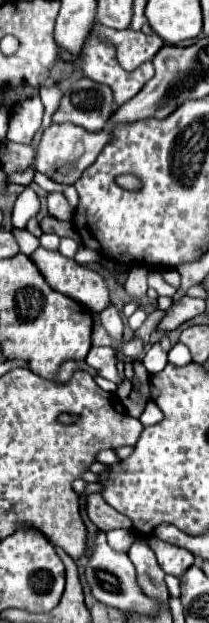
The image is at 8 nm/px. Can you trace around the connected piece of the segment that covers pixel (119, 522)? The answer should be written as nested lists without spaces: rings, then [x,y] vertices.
[[[91,493],[87,497],[87,515],[89,519],[101,529],[101,531],[111,531],[111,529],[127,529],[133,531],[133,521],[125,517],[123,513],[115,511],[101,493]]]

